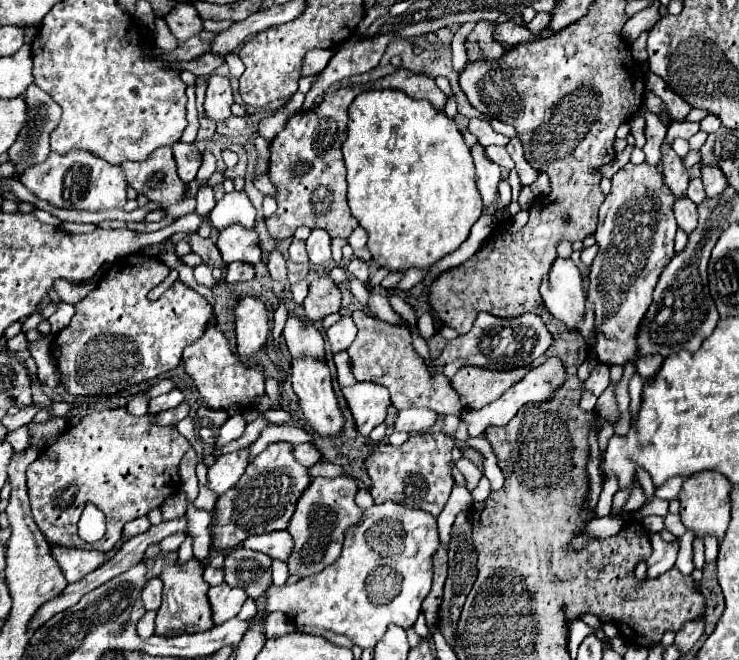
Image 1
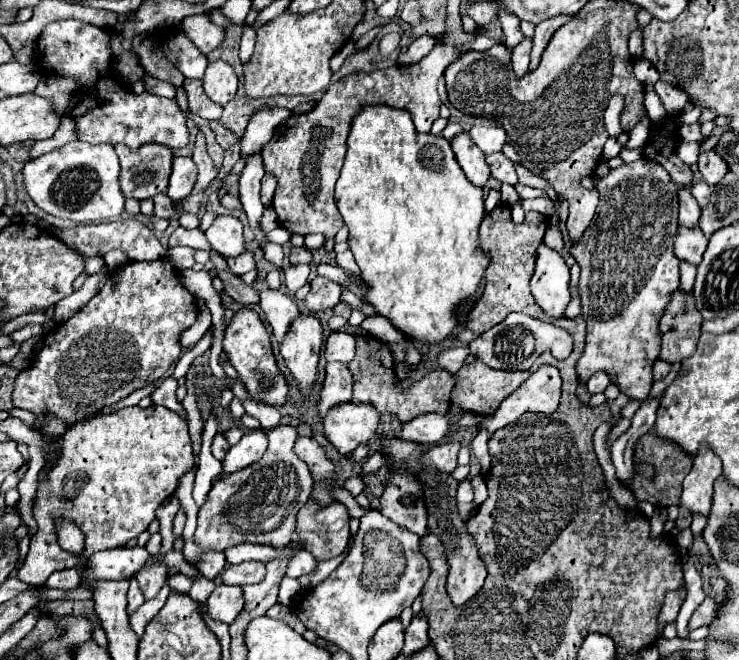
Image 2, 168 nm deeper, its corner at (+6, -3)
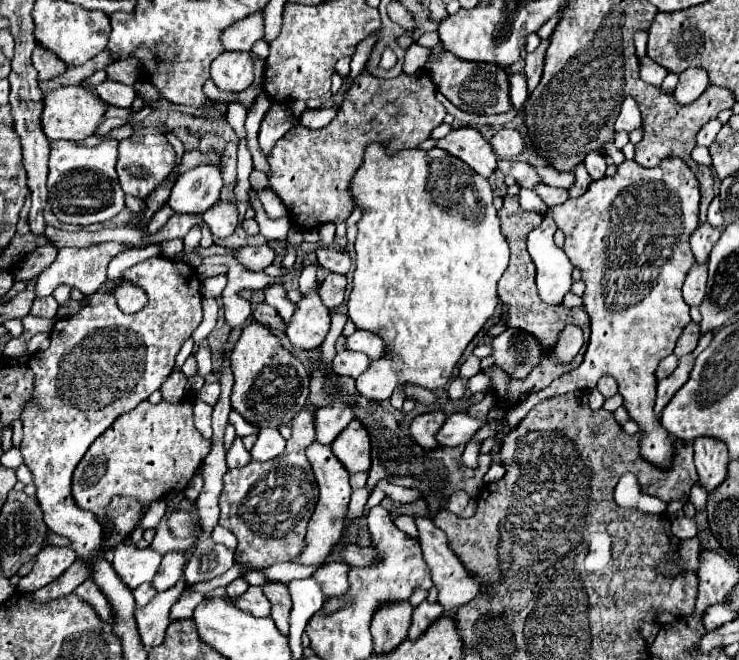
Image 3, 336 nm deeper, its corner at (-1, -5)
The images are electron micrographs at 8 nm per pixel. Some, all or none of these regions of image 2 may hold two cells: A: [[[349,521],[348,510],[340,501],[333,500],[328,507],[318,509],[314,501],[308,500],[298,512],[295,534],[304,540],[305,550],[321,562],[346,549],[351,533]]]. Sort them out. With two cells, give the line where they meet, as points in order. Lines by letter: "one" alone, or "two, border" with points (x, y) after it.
A: one

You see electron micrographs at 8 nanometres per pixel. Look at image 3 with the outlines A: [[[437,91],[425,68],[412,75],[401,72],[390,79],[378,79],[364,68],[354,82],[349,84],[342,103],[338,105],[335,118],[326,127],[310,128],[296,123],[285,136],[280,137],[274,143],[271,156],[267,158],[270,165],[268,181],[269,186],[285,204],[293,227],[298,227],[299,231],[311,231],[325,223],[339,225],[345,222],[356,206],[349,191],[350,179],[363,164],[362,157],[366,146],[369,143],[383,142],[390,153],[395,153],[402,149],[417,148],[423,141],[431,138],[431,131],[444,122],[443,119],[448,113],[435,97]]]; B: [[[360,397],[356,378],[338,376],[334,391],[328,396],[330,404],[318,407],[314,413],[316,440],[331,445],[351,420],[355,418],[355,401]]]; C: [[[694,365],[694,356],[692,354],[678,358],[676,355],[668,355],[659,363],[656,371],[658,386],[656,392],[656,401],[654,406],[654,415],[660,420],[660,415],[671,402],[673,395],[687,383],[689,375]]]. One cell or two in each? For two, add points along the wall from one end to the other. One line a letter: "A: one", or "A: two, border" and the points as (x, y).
A: one
B: one
C: two, border (679, 358), (678, 365), (664, 378), (658, 380)

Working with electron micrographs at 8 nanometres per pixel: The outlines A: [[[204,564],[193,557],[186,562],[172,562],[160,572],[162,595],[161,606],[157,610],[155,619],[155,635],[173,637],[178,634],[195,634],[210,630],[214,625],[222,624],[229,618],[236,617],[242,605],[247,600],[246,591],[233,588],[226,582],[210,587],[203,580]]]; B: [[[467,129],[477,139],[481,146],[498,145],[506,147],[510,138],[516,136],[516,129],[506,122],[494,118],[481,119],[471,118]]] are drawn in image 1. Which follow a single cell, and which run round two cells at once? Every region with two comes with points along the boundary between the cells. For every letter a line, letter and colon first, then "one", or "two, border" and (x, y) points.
A: two, border (210, 587), (207, 590), (206, 597), (210, 604), (211, 619), (215, 624)
B: two, border (487, 119), (495, 130), (510, 137)

